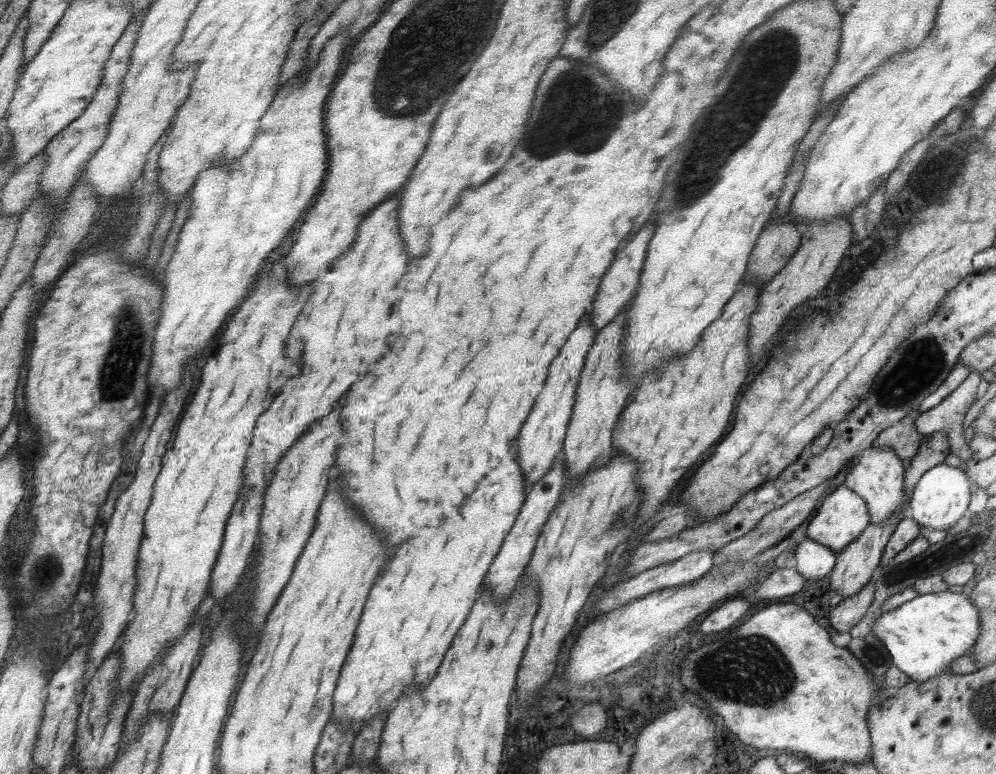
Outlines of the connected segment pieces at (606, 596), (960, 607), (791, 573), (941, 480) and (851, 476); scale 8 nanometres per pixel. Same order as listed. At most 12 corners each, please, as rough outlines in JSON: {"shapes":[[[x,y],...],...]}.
{"shapes":[[[716,550],[691,552],[616,583],[593,610],[607,613],[659,589],[695,583]],[[968,593],[880,613],[872,632],[922,682],[950,673],[979,635]],[[795,568],[772,572],[756,586],[758,598],[784,598],[804,586]],[[938,464],[924,473],[908,516],[946,531],[972,500],[969,476]],[[874,446],[840,481],[866,502],[872,524],[906,500],[907,464]]]}

